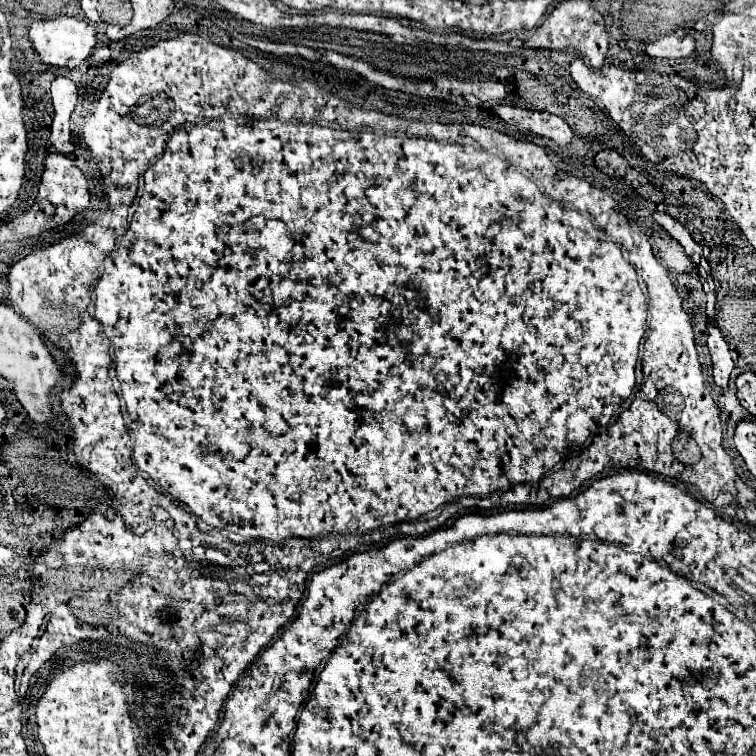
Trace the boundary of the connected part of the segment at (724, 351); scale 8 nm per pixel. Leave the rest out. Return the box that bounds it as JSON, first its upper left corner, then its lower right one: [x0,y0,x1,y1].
[710,348,734,387]

